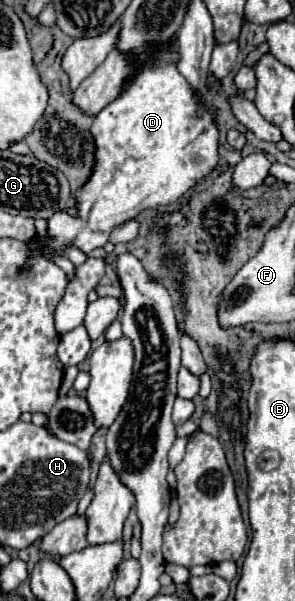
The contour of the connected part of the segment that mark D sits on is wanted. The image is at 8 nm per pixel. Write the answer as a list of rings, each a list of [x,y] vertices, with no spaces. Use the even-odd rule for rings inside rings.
[[[174,63],[142,71],[120,97],[116,97],[94,117],[90,133],[96,143],[96,155],[88,181],[78,187],[74,197],[78,213],[54,213],[48,219],[48,233],[36,233],[34,239],[30,239],[28,257],[42,257],[44,249],[64,255],[68,247],[76,247],[88,255],[92,249],[104,247],[110,241],[114,227],[124,225],[148,207],[174,203],[218,163],[218,129],[214,125],[214,115],[198,103],[196,93],[178,73]]]

